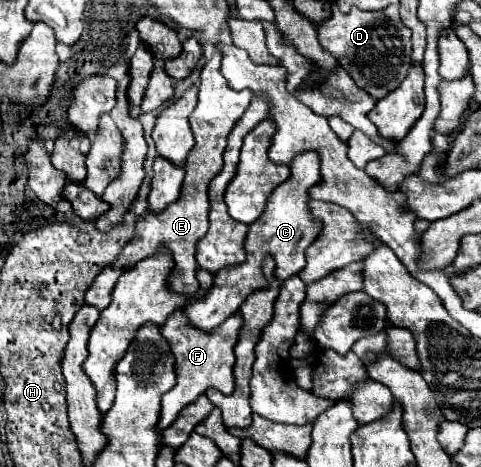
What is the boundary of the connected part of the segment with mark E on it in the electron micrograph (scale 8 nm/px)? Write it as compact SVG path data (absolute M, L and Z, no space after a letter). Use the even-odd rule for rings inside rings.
M216 50L214 56L204 64L204 68L200 72L198 104L196 104L194 112L190 114L190 128L196 138L196 144L184 162L186 176L184 176L184 182L180 188L178 202L174 202L174 206L168 206L166 210L162 210L162 214L146 212L146 214L142 214L142 218L138 218L136 236L124 246L118 260L112 262L110 266L106 266L102 270L102 274L98 274L94 284L86 290L86 304L92 304L92 306L98 306L100 310L104 310L110 304L110 294L112 294L112 288L116 286L120 274L124 270L130 270L132 266L136 266L140 260L154 256L160 250L168 250L174 258L174 268L166 280L168 290L184 294L186 298L196 296L196 292L200 290L200 282L196 278L196 268L198 268L196 244L200 238L206 236L206 230L208 230L208 210L210 210L208 184L222 168L222 152L226 148L226 136L230 134L236 120L246 112L250 100L252 100L250 92L244 92L244 90L234 92L228 88L226 78L220 74L220 54Z

